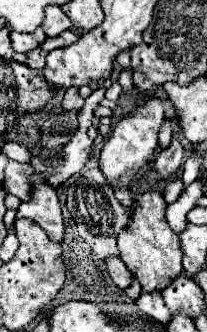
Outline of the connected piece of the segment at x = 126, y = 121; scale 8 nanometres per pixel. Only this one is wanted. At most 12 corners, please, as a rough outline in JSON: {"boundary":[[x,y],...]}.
{"boundary":[[147,97],[103,141],[109,185],[145,171],[157,147],[163,105]]}

